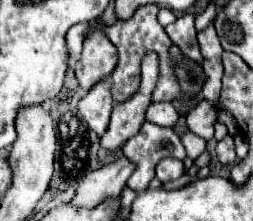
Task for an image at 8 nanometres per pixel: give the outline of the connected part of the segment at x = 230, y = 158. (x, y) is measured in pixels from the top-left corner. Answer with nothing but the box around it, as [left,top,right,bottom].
[217,135,237,165]

